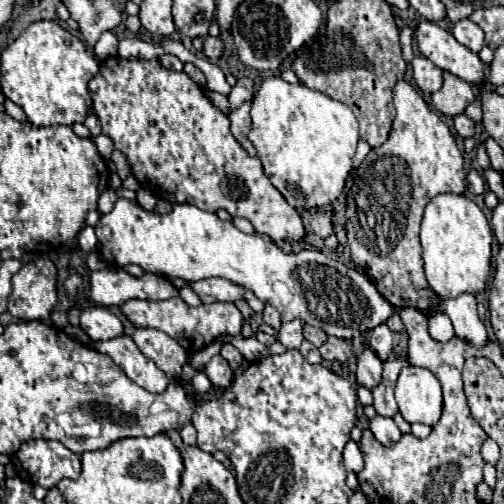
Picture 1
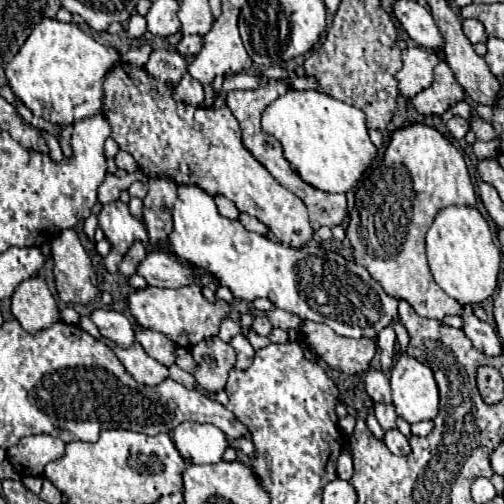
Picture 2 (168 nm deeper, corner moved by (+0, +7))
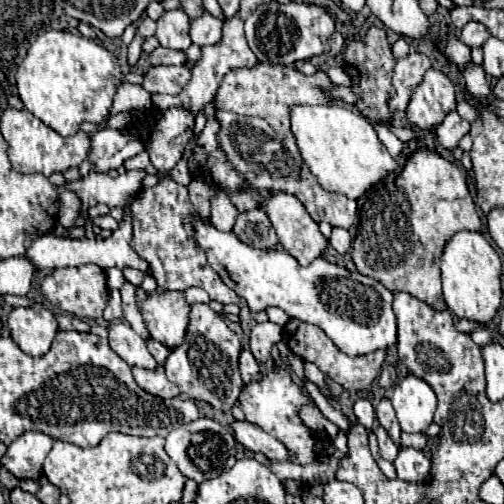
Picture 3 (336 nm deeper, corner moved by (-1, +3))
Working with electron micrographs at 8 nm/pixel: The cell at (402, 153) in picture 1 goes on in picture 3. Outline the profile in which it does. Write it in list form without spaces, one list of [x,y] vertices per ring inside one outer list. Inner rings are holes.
[[[416,148],[408,154],[394,186],[370,188],[358,200],[360,226],[352,244],[352,260],[358,272],[376,278],[390,292],[406,292],[434,310],[446,310],[438,268],[442,248],[458,230],[482,230],[466,176],[436,150]]]

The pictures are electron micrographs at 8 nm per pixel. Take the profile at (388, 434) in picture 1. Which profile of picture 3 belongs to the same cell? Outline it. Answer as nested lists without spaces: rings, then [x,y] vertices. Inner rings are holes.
[[[402,446],[394,460],[394,468],[398,478],[408,482],[426,482],[430,478],[430,460],[416,448]]]

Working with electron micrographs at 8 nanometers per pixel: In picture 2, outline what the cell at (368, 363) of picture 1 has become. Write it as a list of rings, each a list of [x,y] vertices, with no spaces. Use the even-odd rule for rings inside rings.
[[[373,368],[365,372],[365,388],[373,402],[391,404],[391,388],[389,388],[389,378],[385,372],[373,370]]]

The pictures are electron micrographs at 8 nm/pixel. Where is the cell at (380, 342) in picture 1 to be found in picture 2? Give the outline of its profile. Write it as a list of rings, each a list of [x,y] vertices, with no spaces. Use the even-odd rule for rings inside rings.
[[[391,326],[379,332],[377,346],[381,348],[381,370],[387,372],[393,366],[393,346],[395,346],[395,330]]]

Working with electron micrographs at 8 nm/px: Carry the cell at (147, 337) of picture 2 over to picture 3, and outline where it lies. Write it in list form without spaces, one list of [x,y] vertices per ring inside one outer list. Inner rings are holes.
[[[148,340],[146,344],[148,344],[148,352],[154,356],[154,360],[156,360],[158,364],[164,364],[164,362],[166,362],[166,356],[170,354],[170,350],[168,350],[164,344],[156,342],[156,340]]]

